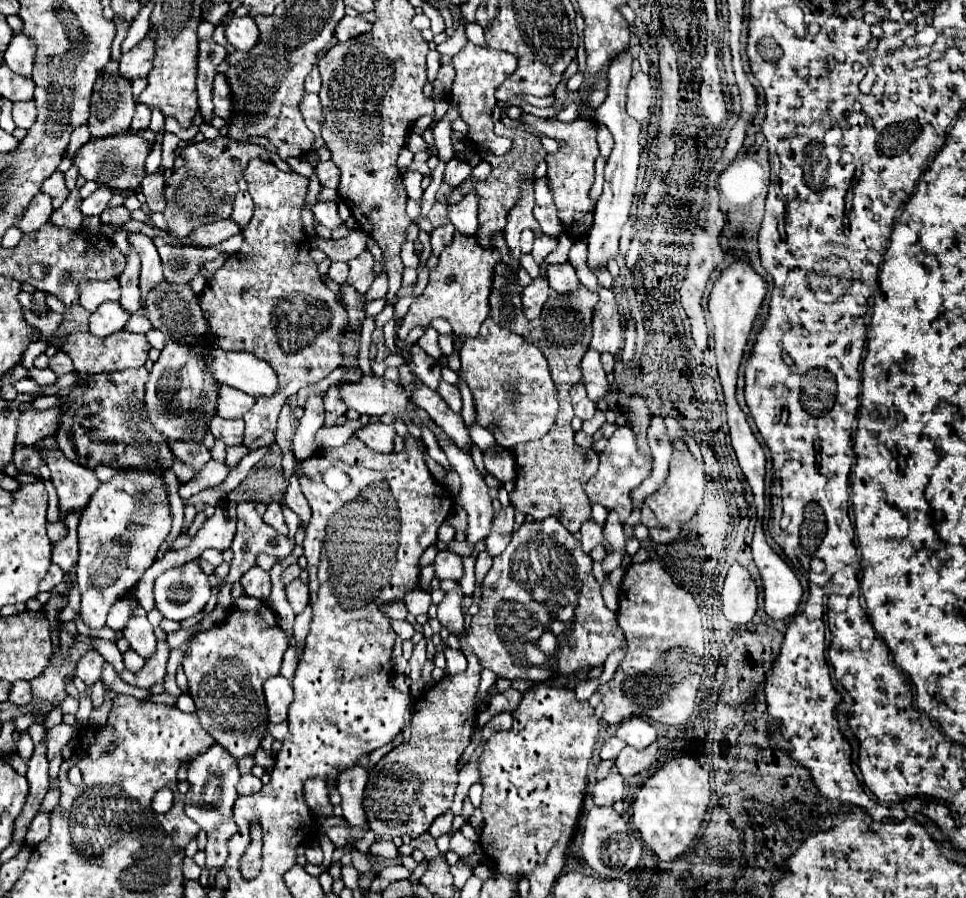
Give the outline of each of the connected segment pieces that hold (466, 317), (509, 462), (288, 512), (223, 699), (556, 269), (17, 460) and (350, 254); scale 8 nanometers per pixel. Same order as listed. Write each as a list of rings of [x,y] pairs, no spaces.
[[[454,233],[452,243],[440,253],[440,263],[438,267],[430,273],[430,281],[420,297],[414,299],[410,305],[400,329],[398,329],[398,339],[406,339],[412,327],[422,325],[428,327],[432,319],[444,317],[450,321],[454,333],[458,337],[474,337],[478,335],[480,325],[488,317],[488,295],[492,287],[492,271],[494,265],[500,261],[498,251],[486,251],[478,245],[476,237]]]
[[[488,449],[484,451],[484,467],[490,475],[498,477],[502,483],[512,481],[516,477],[514,455],[508,449]]]
[[[282,505],[282,509],[284,509],[284,519],[286,519],[286,523],[288,523],[288,537],[290,537],[290,541],[294,541],[294,537],[296,537],[296,531],[298,531],[298,527],[300,527],[300,517],[290,509],[290,507],[286,507],[286,505]]]
[[[240,597],[234,607],[230,609],[228,617],[212,627],[210,631],[198,633],[192,641],[188,651],[184,653],[184,673],[188,677],[190,685],[190,697],[196,703],[196,715],[200,717],[200,725],[214,737],[218,745],[222,745],[226,751],[232,753],[234,759],[244,759],[244,757],[254,757],[256,749],[260,747],[266,731],[268,731],[268,721],[266,721],[266,699],[262,697],[262,685],[266,679],[274,677],[280,673],[282,665],[282,655],[288,649],[288,641],[284,631],[276,623],[274,611],[252,597]]]
[[[570,263],[548,265],[548,281],[556,293],[574,293],[574,289],[578,289],[580,285],[576,271]]]
[[[18,445],[14,449],[14,465],[18,467],[18,471],[34,473],[34,469],[40,469],[42,465],[46,465],[46,461],[44,461],[44,455],[38,447]]]
[[[360,227],[352,229],[348,237],[342,239],[322,239],[322,237],[310,237],[312,249],[320,249],[326,253],[332,261],[352,261],[366,249],[368,235],[362,233]]]

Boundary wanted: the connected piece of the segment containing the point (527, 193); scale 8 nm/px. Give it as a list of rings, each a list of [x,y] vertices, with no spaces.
[[[526,181],[522,185],[522,197],[518,205],[508,213],[508,223],[506,223],[506,243],[510,247],[510,255],[514,259],[520,259],[520,233],[524,229],[532,229],[536,237],[542,237],[542,229],[538,229],[538,221],[534,221],[534,189],[532,183]]]

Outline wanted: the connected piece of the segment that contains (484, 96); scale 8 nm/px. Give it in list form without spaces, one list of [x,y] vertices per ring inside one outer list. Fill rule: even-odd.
[[[466,41],[464,49],[452,57],[452,65],[456,69],[456,79],[454,79],[450,97],[458,103],[460,117],[468,123],[468,139],[486,147],[494,155],[504,155],[506,151],[512,149],[512,141],[508,137],[498,137],[494,133],[492,111],[498,103],[494,93],[502,85],[502,81],[506,81],[508,75],[514,73],[516,65],[518,65],[518,57],[514,57],[514,53],[496,51],[490,47],[478,47],[478,45]]]

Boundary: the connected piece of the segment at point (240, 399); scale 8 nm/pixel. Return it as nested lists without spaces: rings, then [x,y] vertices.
[[[222,385],[218,391],[216,411],[224,419],[238,419],[238,417],[244,417],[248,409],[254,407],[254,401],[256,399],[250,397],[248,393],[242,393],[238,389],[228,389],[226,385]]]

